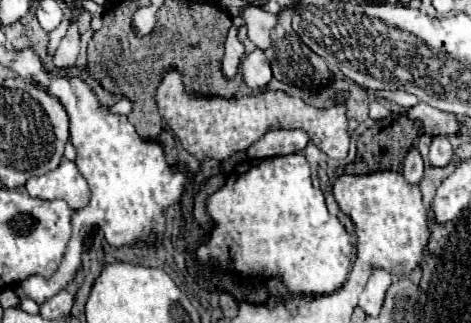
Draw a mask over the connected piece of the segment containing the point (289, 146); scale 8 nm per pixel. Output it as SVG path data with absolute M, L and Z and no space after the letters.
M277 128L261 136L247 152L251 158L287 156L301 152L309 142L309 134L301 128Z

